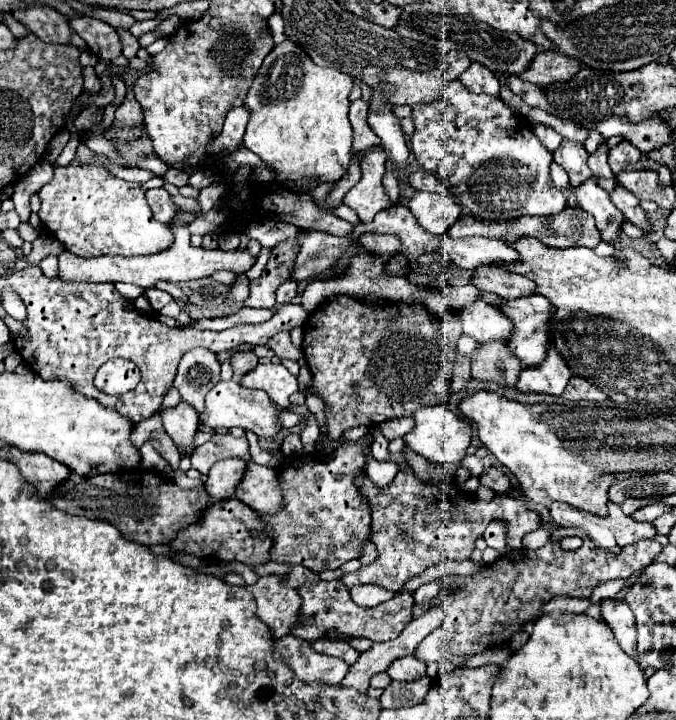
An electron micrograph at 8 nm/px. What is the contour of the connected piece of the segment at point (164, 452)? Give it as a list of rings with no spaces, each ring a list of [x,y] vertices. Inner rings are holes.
[[[157,436],[159,444],[161,444],[161,456],[171,464],[171,468],[175,470],[175,466],[179,466],[179,460],[181,460],[181,454],[177,450],[177,446],[173,444],[173,440],[169,436]]]

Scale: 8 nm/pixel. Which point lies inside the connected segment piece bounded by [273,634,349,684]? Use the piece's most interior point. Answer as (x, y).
(307, 665)

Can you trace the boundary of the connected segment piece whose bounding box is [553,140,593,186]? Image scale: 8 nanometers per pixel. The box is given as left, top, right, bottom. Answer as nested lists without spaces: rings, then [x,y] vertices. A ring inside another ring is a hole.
[[[563,140],[561,146],[553,152],[553,158],[559,166],[563,166],[569,174],[571,186],[573,184],[581,184],[581,180],[591,178],[591,170],[587,166],[587,150],[583,148],[581,142],[573,142],[573,140]]]

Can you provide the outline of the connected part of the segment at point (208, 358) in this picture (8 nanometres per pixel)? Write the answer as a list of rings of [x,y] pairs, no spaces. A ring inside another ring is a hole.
[[[193,348],[181,358],[173,384],[181,398],[189,400],[189,404],[201,412],[205,406],[205,394],[219,382],[219,372],[221,364],[211,350]]]

